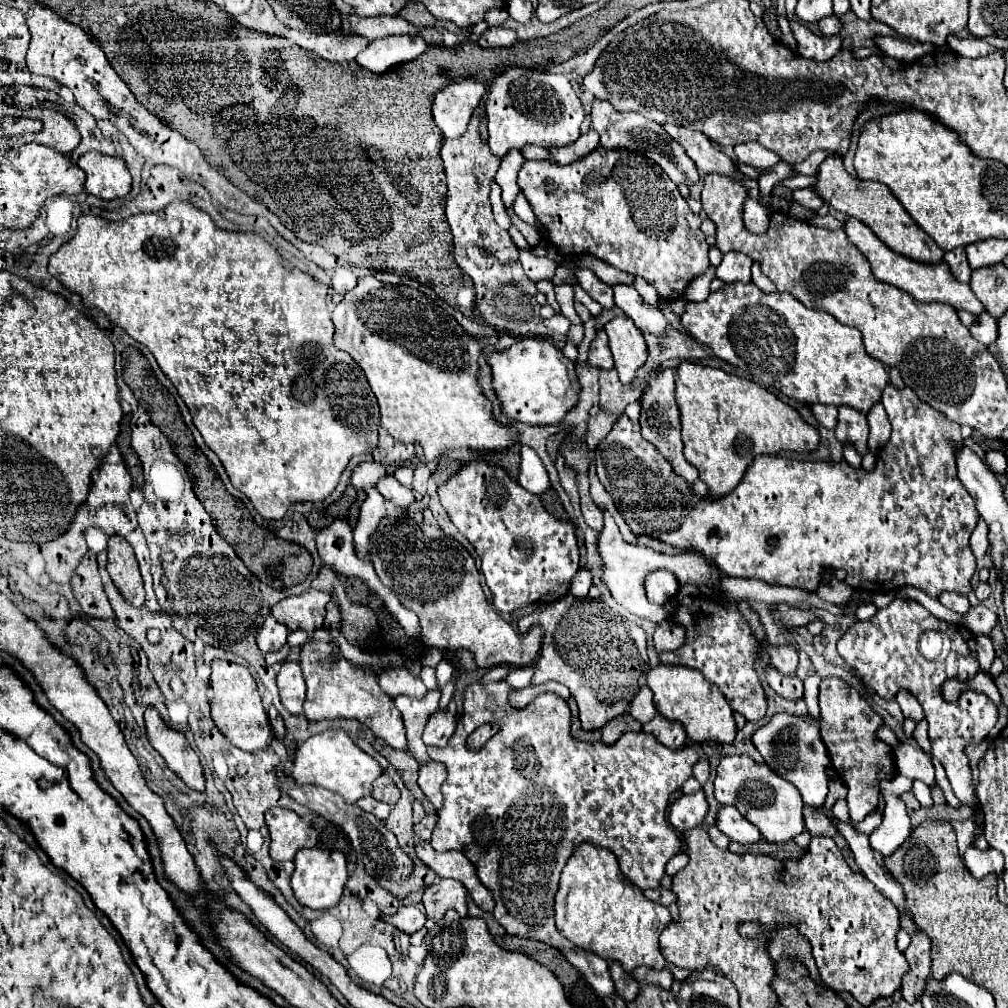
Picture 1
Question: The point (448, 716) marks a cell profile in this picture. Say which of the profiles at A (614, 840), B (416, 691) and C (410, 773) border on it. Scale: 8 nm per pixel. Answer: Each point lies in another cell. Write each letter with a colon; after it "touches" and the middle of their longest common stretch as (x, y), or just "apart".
A: touches (447, 742)
B: apart
C: apart

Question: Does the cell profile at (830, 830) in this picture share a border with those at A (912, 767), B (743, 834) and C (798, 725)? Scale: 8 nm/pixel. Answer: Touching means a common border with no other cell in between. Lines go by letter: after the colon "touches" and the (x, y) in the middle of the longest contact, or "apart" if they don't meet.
A: apart
B: apart
C: touches (812, 807)

